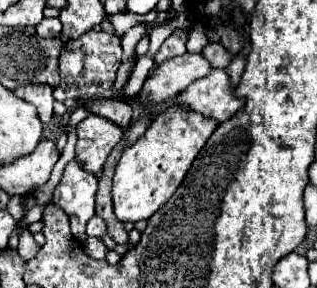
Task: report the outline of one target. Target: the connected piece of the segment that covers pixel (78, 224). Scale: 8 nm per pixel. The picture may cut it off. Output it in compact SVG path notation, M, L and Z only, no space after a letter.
M67 163L65 173L55 189L53 203L67 213L71 221L71 233L79 243L85 243L87 221L95 215L95 191L97 177L81 171L79 163Z

